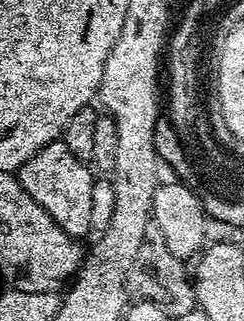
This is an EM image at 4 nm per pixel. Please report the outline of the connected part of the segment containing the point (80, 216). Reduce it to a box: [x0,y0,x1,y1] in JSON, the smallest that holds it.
[17,140,93,239]

